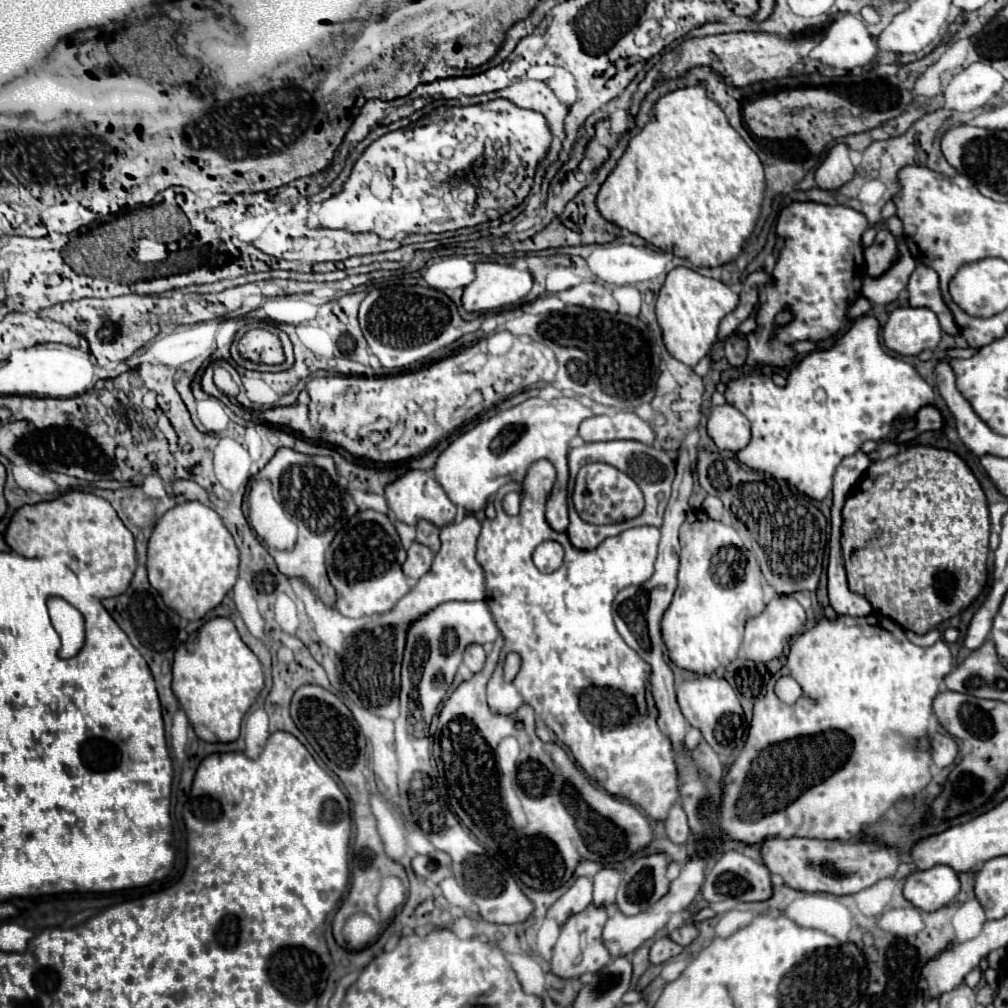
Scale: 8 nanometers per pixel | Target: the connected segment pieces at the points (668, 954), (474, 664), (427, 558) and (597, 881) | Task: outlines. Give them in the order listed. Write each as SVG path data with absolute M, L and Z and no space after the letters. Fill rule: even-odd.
M662 937L662 939L654 941L654 945L650 949L650 963L652 965L660 965L660 963L664 963L664 961L668 961L668 959L680 955L680 953L682 953L680 945L670 941L668 937Z
M472 643L472 645L468 645L468 649L464 651L464 663L470 667L470 671L472 671L472 673L476 673L476 671L480 671L480 669L482 669L484 659L486 659L486 653L484 653L482 645Z
M412 543L412 547L408 549L408 559L402 565L402 569L404 569L406 577L420 579L424 573L428 573L428 569L432 565L432 559L434 559L434 553L426 545Z
M604 867L594 875L594 905L610 907L616 901L620 877L622 877L622 871L614 867Z

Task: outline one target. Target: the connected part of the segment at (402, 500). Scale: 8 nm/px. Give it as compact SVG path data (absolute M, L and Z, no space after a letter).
M408 471L404 477L396 479L386 487L386 503L398 521L406 525L416 525L420 519L432 521L438 529L450 525L456 515L456 505L448 499L442 485L434 479L430 471Z

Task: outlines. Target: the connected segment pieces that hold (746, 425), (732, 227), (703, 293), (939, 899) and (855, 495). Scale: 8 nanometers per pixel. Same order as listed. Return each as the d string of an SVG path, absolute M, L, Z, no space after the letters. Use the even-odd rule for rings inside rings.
M718 405L708 417L708 435L718 449L740 451L750 441L750 421L736 407Z
M696 83L692 87L674 89L674 91L666 93L666 95L662 95L654 103L654 117L652 117L652 121L648 121L644 125L644 129L628 141L628 147L622 153L622 157L618 159L616 167L606 177L606 181L600 185L600 193L596 195L596 207L598 207L600 215L606 221L612 221L614 225L618 225L622 229L628 229L630 233L640 235L644 241L652 243L660 251L666 251L666 253L674 253L678 257L684 257L684 259L688 259L696 267L718 267L718 265L728 263L730 259L734 259L742 251L742 243L750 237L750 233L754 229L754 223L758 219L760 203L762 203L762 197L764 197L764 187L766 187L764 169L762 169L762 163L760 163L758 155L736 133L736 129L732 129L732 125L728 125L726 113L722 111L720 105L716 105L716 101L712 101L712 97L708 97L708 91L704 89L704 85L702 83Z
M676 267L668 273L656 301L656 319L662 329L662 341L666 351L680 363L694 367L716 341L720 319L734 311L738 305L738 295L730 291L728 285L704 277L688 267Z
M934 865L906 877L904 897L922 911L946 907L960 893L958 873L948 865Z
M914 445L904 451L900 451L894 457L876 461L868 467L864 477L852 487L850 495L846 497L844 509L842 509L842 543L844 543L844 561L846 561L846 575L848 575L848 585L854 593L864 595L874 609L878 609L882 615L894 619L900 627L910 629L914 633L928 633L932 627L938 623L958 615L964 611L974 597L982 591L986 583L986 557L988 557L988 535L990 535L990 521L988 521L988 501L986 495L966 465L964 459L960 459L956 453L948 449L938 449L938 447L928 447L928 445Z

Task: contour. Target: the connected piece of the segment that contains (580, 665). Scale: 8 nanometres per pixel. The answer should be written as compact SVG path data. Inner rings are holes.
M540 459L532 463L522 481L510 481L498 489L494 497L496 517L482 521L476 561L482 565L486 575L486 603L490 605L496 627L504 637L498 665L488 681L488 705L492 711L504 715L514 713L520 705L530 705L556 733L558 741L572 751L574 759L592 781L600 783L608 793L624 797L632 805L642 807L648 817L664 821L668 809L678 799L672 745L668 745L668 737L660 733L656 715L652 713L656 707L650 695L650 667L634 649L624 643L610 613L612 601L620 589L628 585L642 585L652 577L660 529L634 527L616 537L604 539L594 551L580 551L570 543L564 531L554 531L546 521L546 503L554 483L556 469L550 461ZM510 491L518 491L522 495L520 513L516 517L510 517L502 511L502 499ZM546 539L560 541L566 551L562 567L548 575L540 573L532 563L534 549ZM508 653L518 653L522 659L520 673L510 683L502 677L504 657Z

